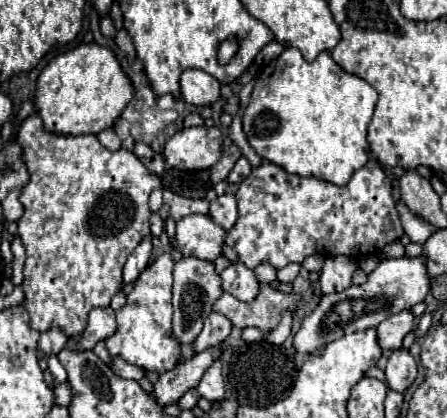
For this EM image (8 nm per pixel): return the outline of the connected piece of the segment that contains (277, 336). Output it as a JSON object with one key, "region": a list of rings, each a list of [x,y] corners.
{"region":[[[284,311],[282,321],[278,323],[278,327],[276,327],[272,333],[268,333],[266,341],[268,341],[268,343],[274,343],[274,345],[282,345],[284,339],[290,335],[290,327],[292,327],[292,313]]]}

